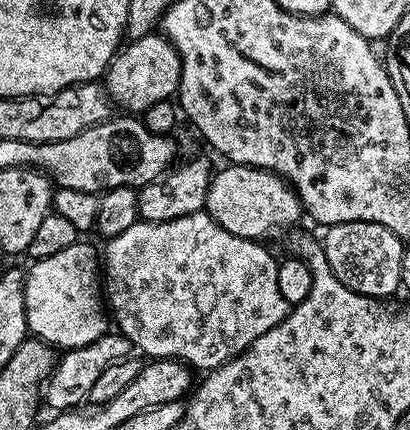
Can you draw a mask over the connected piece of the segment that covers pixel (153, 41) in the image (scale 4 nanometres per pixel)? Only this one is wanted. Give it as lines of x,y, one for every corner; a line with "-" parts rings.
150,34
129,40
109,63
103,77
103,87
110,101
129,114
143,114
155,102
173,100
181,81
181,59
170,40
164,35

